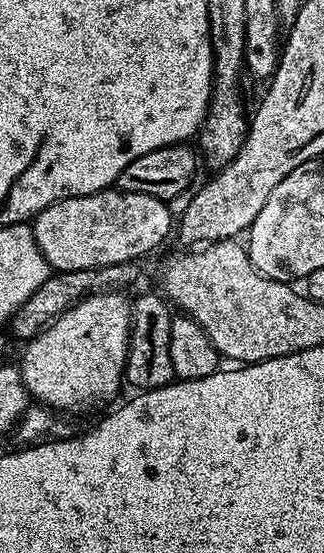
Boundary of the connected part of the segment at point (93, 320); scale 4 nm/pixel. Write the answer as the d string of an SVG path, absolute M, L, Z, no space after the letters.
M122 291L112 293L91 293L89 297L85 297L83 301L77 301L71 309L64 311L62 315L47 327L43 333L38 333L30 341L25 342L22 353L22 361L20 360L20 368L22 378L28 387L31 398L35 402L41 403L45 408L51 411L59 411L58 409L90 409L93 405L102 405L105 401L110 401L118 393L118 388L123 388L124 378L126 375L126 356L128 355L128 347L130 346L130 310L131 302L126 301L127 294Z

